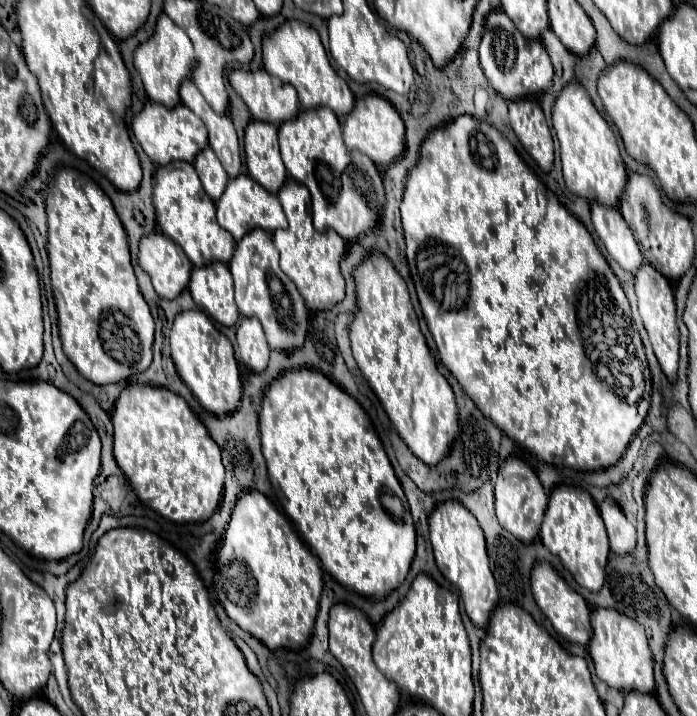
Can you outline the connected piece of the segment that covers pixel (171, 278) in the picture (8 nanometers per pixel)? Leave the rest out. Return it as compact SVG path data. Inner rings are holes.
M160 232L142 236L138 264L152 278L160 298L176 298L188 286L192 262L174 240Z

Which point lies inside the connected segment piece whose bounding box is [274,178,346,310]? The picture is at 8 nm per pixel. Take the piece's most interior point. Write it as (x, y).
(312, 259)

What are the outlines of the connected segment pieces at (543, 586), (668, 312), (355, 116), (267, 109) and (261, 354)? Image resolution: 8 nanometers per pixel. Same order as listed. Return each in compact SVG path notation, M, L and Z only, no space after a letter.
M538 562L532 570L532 578L530 578L530 584L532 584L532 594L534 594L534 600L538 604L538 608L544 612L544 616L552 622L554 630L566 638L568 642L574 642L574 644L588 644L590 636L592 636L592 628L590 628L590 606L586 604L586 600L574 592L566 580L548 564L548 562Z
M642 264L636 274L634 274L634 284L636 284L636 296L638 296L638 312L642 316L644 328L650 336L654 354L668 376L668 380L676 380L678 372L678 326L676 326L676 306L674 306L674 290L670 282L658 274L650 264Z
M366 94L356 100L352 112L344 118L344 142L350 150L360 150L374 164L388 166L404 152L404 122L396 108L378 94Z
M230 70L228 80L256 120L280 126L300 110L294 86L280 82L266 70Z
M242 316L238 320L236 330L236 342L238 342L238 360L252 368L254 372L262 372L268 364L270 348L262 330L262 324L258 318L246 318Z

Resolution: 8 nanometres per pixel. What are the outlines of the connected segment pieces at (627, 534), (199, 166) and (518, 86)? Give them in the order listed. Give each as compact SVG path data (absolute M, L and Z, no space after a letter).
M606 496L606 500L598 508L608 530L610 550L616 554L632 552L636 546L636 528L632 522L628 522L618 502L612 496Z
M210 146L198 152L194 160L194 168L200 176L206 194L216 202L228 184L228 174L226 170L222 170L222 164L218 162L218 156L214 154L214 150L210 150Z
M492 10L486 16L484 22L484 34L480 42L480 66L492 84L492 88L506 100L522 98L522 96L534 96L540 92L546 92L550 88L554 68L550 62L550 56L546 54L546 48L540 40L528 40L524 38L512 20L506 16L504 10Z

